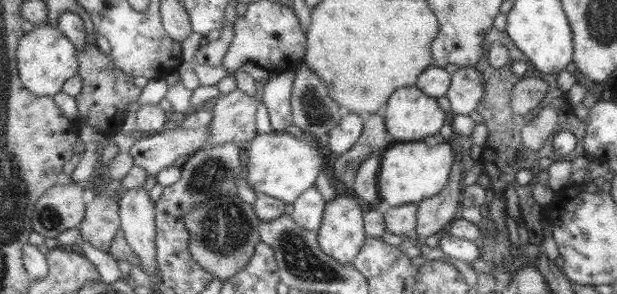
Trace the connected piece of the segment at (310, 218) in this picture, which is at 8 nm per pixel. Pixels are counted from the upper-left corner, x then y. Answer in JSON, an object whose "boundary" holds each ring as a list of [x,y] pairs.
{"boundary":[[[315,185],[306,189],[293,203],[291,217],[304,229],[318,231],[323,219],[326,200]]]}

